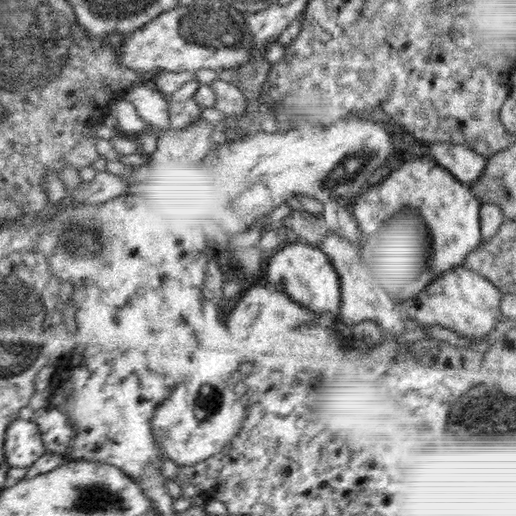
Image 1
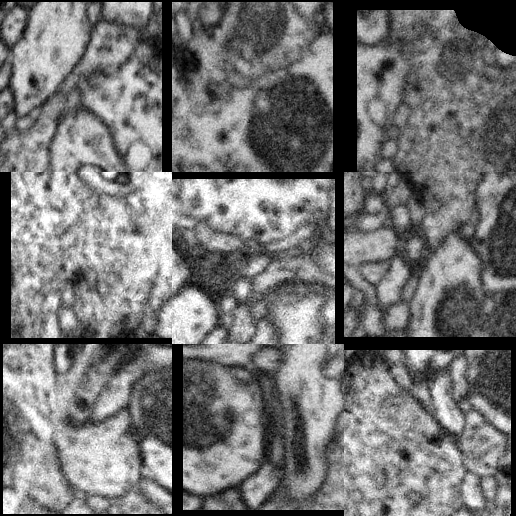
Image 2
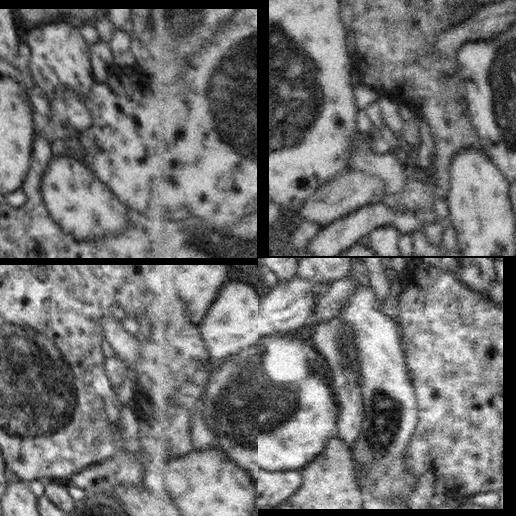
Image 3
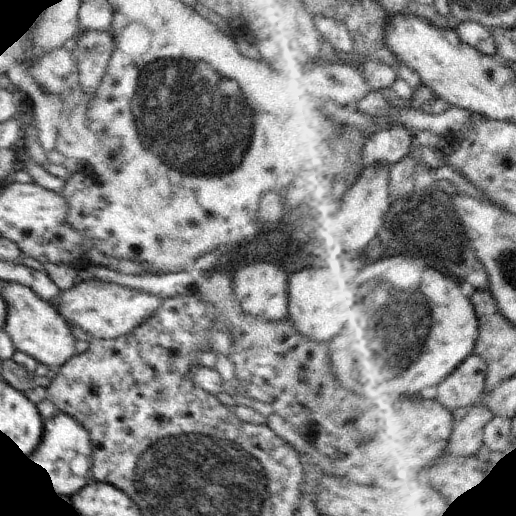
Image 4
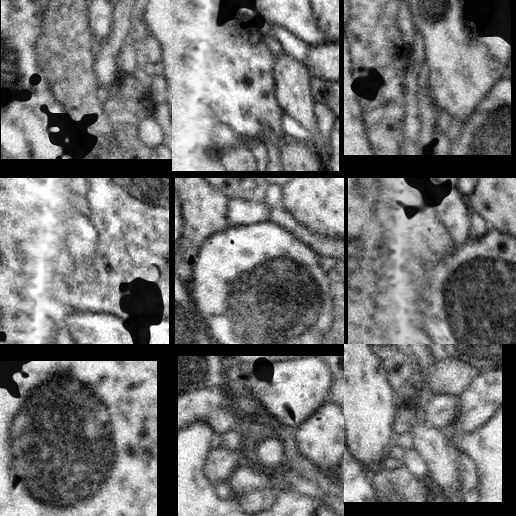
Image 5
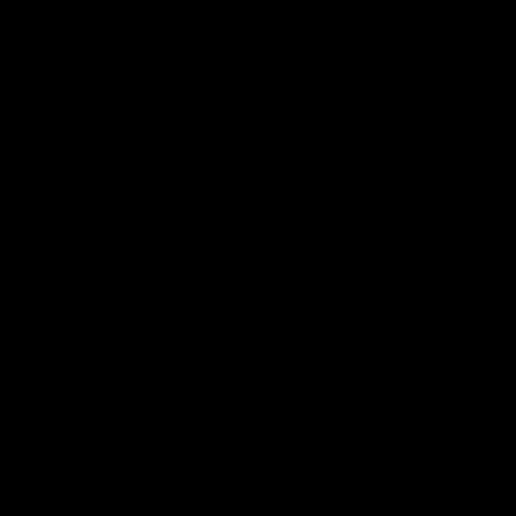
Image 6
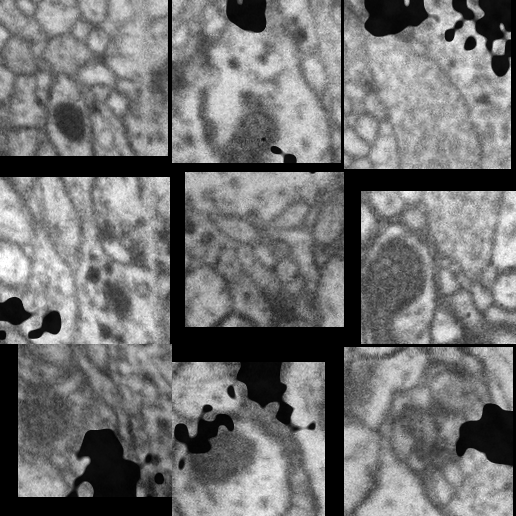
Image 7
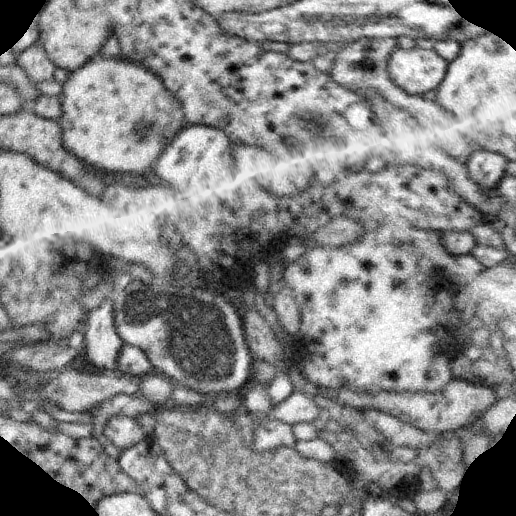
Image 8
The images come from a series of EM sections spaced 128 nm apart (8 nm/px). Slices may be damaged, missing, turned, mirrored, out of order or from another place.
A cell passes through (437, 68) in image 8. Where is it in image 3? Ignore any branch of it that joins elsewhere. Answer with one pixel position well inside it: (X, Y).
(4, 144)

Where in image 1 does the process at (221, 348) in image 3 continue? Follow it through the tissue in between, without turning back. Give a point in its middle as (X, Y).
(304, 269)

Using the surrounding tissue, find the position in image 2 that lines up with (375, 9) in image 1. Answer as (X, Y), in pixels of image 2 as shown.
(415, 480)

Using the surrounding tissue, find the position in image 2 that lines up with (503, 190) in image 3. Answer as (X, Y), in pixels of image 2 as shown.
(468, 309)

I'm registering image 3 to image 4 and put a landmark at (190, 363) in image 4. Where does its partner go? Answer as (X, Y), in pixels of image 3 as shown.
(96, 284)

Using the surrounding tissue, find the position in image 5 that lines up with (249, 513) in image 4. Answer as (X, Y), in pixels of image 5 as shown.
(486, 263)

